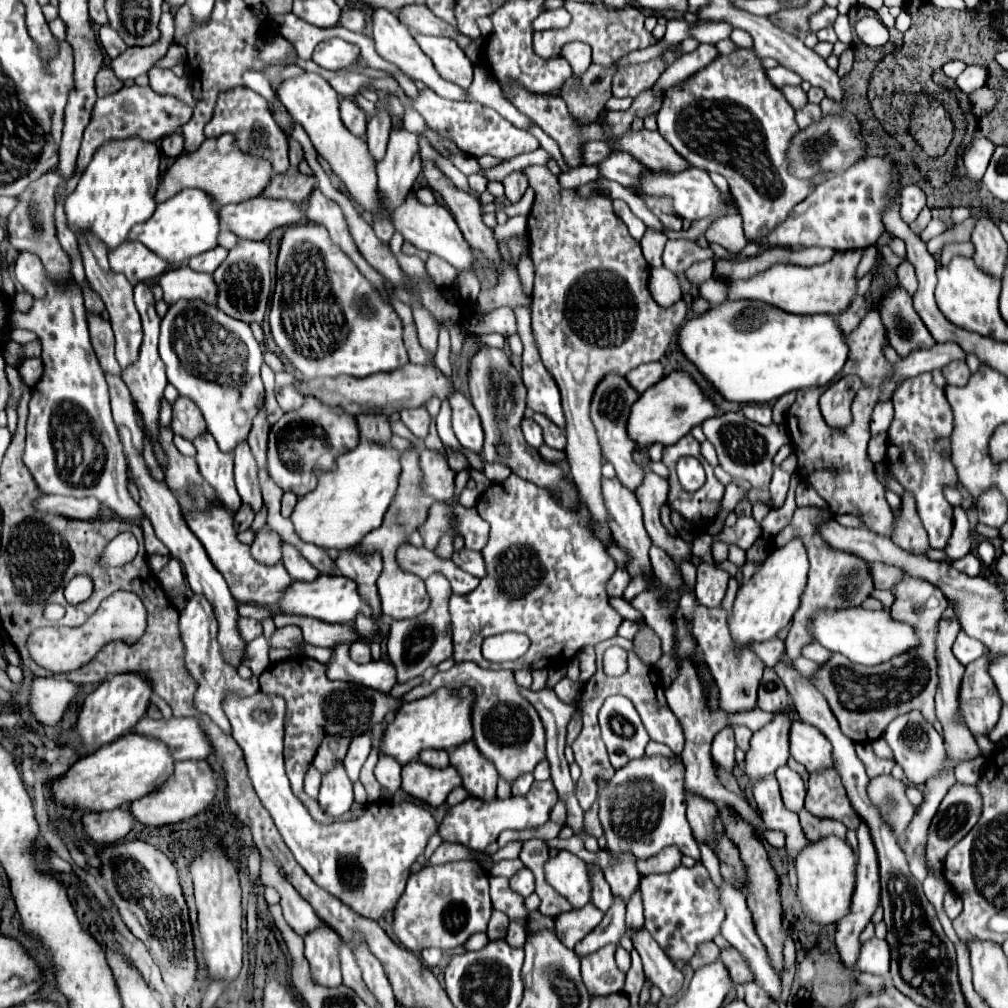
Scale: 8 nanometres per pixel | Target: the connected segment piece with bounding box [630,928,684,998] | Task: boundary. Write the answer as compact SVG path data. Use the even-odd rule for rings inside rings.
M630 930L630 938L634 948L638 950L644 974L648 980L652 980L654 986L658 986L666 998L674 998L682 992L684 974L674 966L674 962L660 950L658 942L650 938L648 930Z

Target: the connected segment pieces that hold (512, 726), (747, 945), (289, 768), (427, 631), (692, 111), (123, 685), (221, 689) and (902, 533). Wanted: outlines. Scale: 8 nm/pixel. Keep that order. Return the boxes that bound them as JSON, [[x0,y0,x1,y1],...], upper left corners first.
[[406,662,546,782],[720,882,782,1000],[260,656,402,814],[388,574,452,682],[656,48,812,242],[78,674,152,748],[180,594,258,734],[894,492,928,554]]

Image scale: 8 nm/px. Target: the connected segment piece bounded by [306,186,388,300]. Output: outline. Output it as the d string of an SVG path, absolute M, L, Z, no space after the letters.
M314 186L312 194L310 194L310 198L308 198L306 218L308 218L310 222L314 222L314 224L326 226L326 230L330 232L330 236L334 238L334 242L336 242L338 246L342 246L342 250L354 260L354 264L358 266L358 270L360 270L360 272L382 292L382 296L388 300L388 296L386 296L386 292L384 292L384 278L382 278L382 276L362 258L362 254L358 252L358 248L356 248L356 244L354 244L354 240L352 240L352 236L350 236L350 232L348 232L348 224L346 224L346 220L344 220L344 214L342 214L340 206L338 206L334 200L326 198L326 196L318 190L318 186Z

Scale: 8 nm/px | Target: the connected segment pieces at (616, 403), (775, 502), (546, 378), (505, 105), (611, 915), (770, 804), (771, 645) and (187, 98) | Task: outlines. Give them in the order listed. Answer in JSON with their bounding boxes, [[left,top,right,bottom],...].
[[590,374,642,492],[770,468,790,508],[516,308,566,426],[466,66,532,130],[574,896,626,958],[754,774,800,836],[750,638,784,666],[148,68,194,104]]

